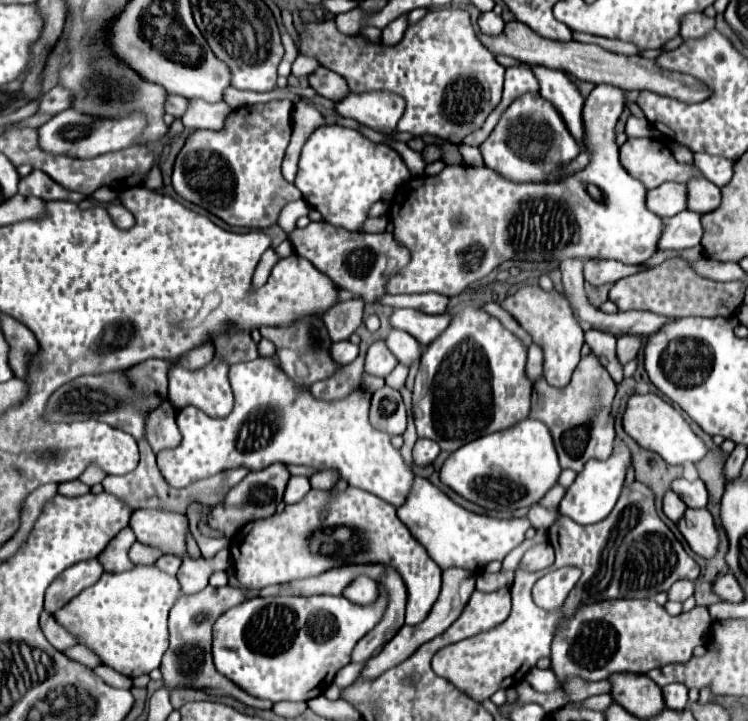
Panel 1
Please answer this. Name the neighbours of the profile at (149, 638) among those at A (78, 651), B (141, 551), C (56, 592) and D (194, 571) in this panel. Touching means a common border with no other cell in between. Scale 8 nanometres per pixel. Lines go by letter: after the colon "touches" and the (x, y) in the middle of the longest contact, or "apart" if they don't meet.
A: touches (94, 650)
B: touches (145, 563)
C: touches (78, 593)
D: touches (179, 584)

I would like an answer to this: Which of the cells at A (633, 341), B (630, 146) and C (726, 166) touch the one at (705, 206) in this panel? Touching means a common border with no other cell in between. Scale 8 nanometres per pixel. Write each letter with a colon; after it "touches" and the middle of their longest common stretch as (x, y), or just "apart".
A: apart
B: touches (693, 178)
C: touches (710, 181)

